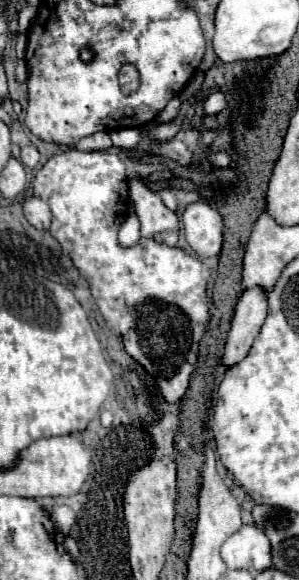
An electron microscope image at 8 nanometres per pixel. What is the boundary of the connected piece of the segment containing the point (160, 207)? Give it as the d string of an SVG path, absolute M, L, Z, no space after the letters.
M139 176L129 180L129 198L141 220L141 236L175 246L179 234L179 220L157 192L153 192Z

